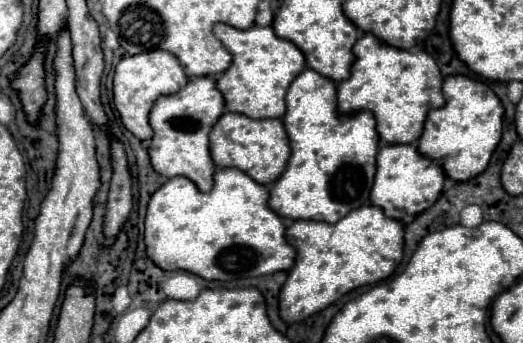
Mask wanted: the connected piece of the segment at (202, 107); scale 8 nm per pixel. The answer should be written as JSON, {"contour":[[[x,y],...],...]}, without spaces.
{"contour":[[[212,76],[192,78],[180,92],[160,98],[150,112],[150,126],[154,130],[154,138],[148,148],[148,154],[152,160],[152,168],[164,178],[186,176],[202,192],[212,190],[216,164],[210,156],[208,134],[222,114],[224,96],[216,86],[216,78]]]}

